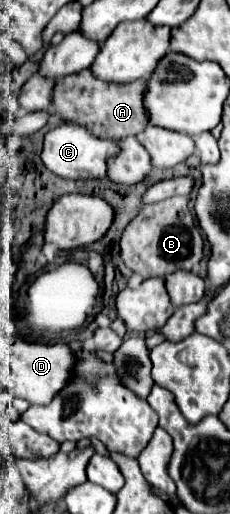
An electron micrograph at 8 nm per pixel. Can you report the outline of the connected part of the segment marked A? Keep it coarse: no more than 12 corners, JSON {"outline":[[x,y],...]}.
{"outline":[[91,69],[63,77],[53,113],[103,139],[147,127],[135,83],[103,83]]}

